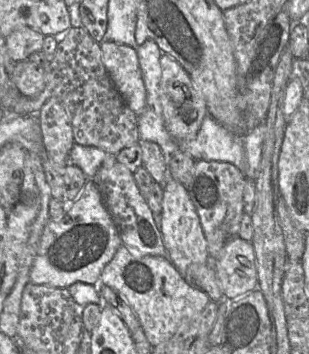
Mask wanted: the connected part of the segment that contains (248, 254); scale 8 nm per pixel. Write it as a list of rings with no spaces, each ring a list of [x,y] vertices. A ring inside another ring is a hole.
[[[239,236],[229,239],[217,259],[212,259],[225,298],[237,299],[258,288],[256,256],[251,241]]]

